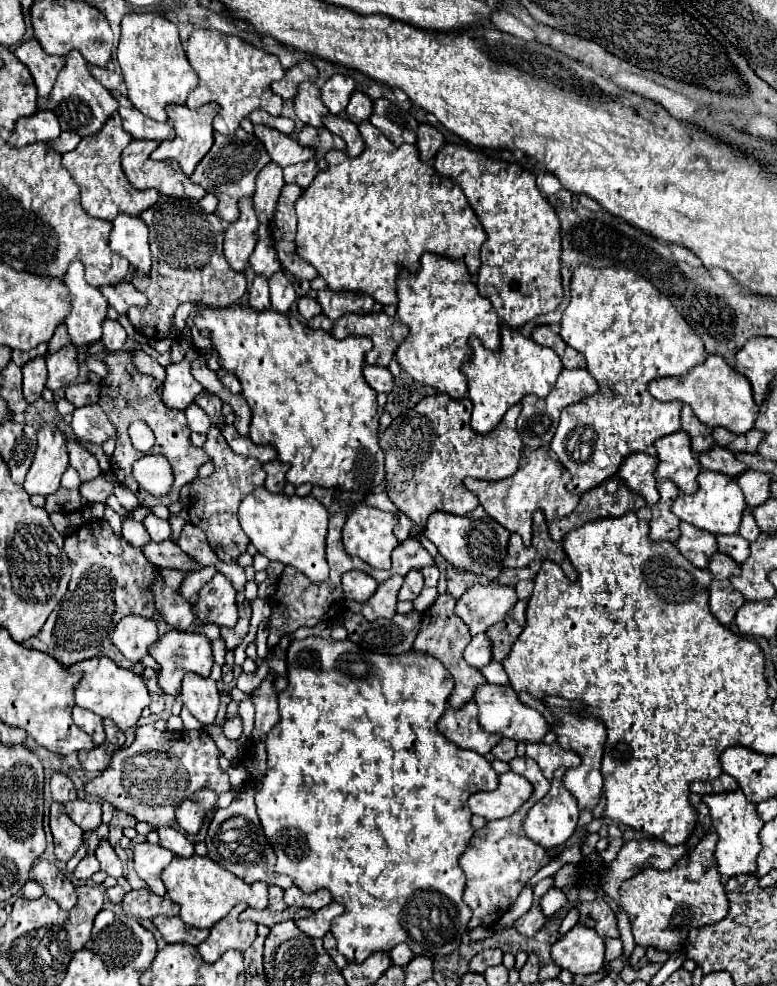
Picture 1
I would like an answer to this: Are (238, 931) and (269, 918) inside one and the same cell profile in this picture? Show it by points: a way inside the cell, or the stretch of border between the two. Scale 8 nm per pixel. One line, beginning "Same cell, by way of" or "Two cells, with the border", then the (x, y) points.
Two cells, with the border (248, 907), (242, 913), (241, 918), (244, 921), (252, 920), (253, 922), (256, 922), (258, 924)

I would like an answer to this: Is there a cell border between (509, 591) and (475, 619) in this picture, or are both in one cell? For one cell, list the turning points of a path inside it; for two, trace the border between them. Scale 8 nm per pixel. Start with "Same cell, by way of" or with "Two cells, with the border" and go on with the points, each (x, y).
Same cell, by way of (493, 605)

